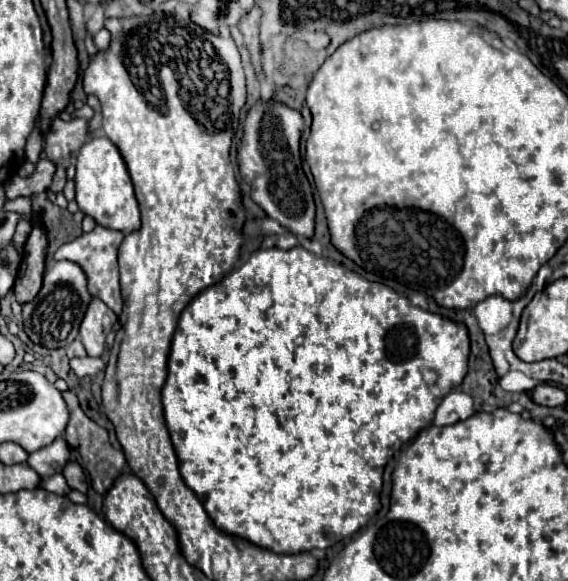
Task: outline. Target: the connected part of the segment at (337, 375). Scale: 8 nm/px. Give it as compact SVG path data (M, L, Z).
M299 245L289 251L277 247L259 249L249 257L245 265L223 277L219 283L201 291L183 309L179 317L167 363L169 375L163 385L161 399L167 429L171 433L171 441L179 459L181 477L201 499L215 527L225 533L243 537L261 549L285 555L303 553L311 549L327 549L343 541L345 537L357 533L381 509L379 493L383 469L389 457L397 447L413 439L421 429L431 423L441 397L445 397L445 393L455 387L455 381L463 381L467 373L467 359L469 335L465 325L413 307L405 297L401 297L387 285L367 281L357 273L345 269L343 265L337 265L325 257L317 257Z

